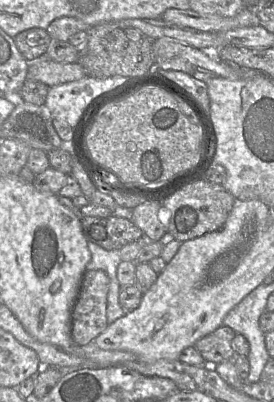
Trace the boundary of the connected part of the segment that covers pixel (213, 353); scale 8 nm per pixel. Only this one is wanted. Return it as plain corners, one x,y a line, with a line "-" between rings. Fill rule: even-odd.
220,326
212,333
199,339
194,347
200,352
205,361
221,363
234,360
237,355
232,340
236,332
228,326

